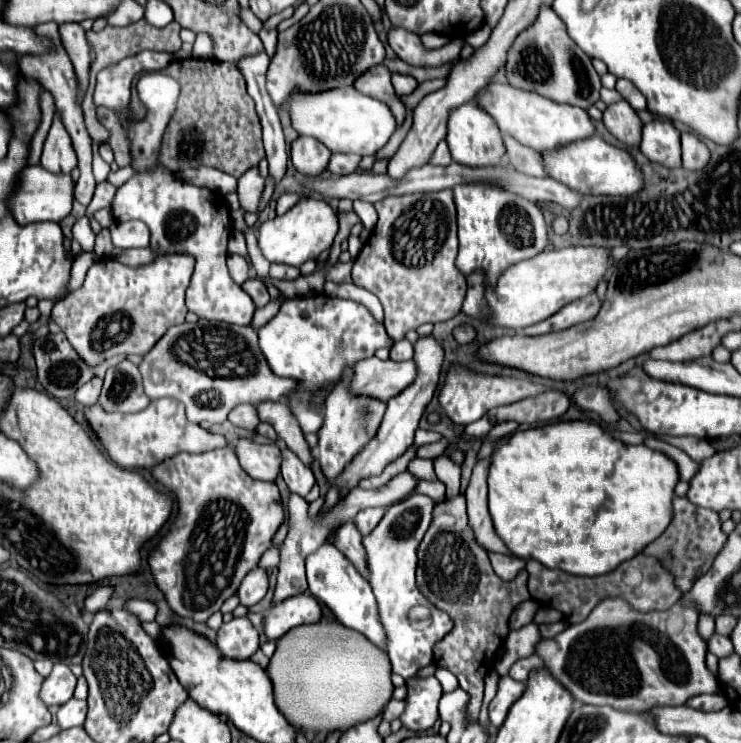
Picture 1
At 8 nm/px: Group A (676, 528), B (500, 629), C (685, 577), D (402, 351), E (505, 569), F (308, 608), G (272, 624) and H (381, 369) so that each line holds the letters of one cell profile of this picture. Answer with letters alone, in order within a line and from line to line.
A C
B
D
E
F G
H

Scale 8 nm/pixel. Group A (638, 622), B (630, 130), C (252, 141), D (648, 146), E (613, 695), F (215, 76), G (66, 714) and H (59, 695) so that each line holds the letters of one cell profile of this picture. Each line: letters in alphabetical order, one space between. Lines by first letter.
A E
B
C F
D
G
H

